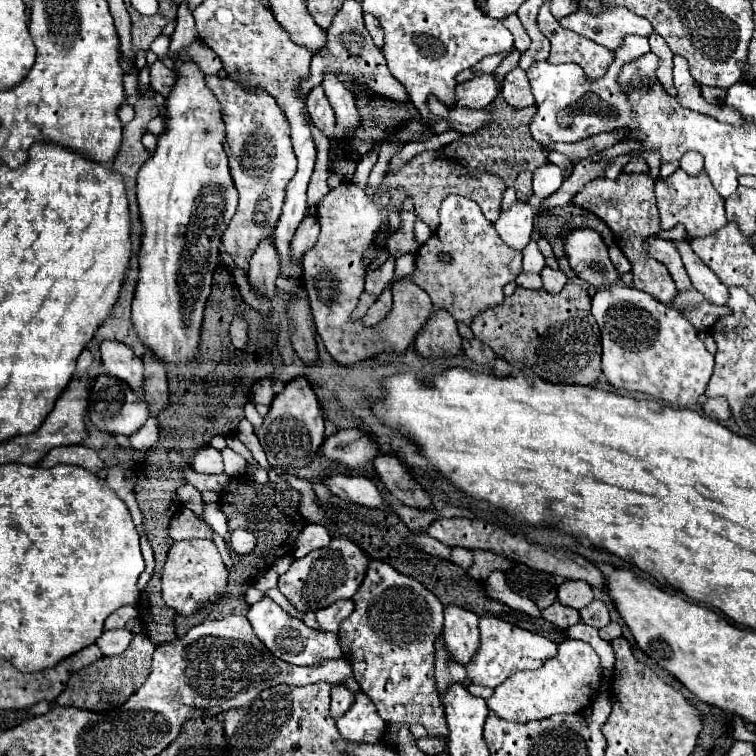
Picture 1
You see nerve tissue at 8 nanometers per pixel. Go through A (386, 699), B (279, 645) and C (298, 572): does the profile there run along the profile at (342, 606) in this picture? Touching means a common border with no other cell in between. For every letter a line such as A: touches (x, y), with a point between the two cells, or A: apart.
A: touches (348, 615)
B: touches (327, 631)
C: touches (332, 603)

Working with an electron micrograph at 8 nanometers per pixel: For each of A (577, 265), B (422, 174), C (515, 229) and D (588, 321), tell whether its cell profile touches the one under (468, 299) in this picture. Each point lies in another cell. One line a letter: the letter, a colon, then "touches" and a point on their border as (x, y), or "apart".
A: apart
B: touches (469, 199)
C: touches (503, 241)
D: touches (485, 310)

